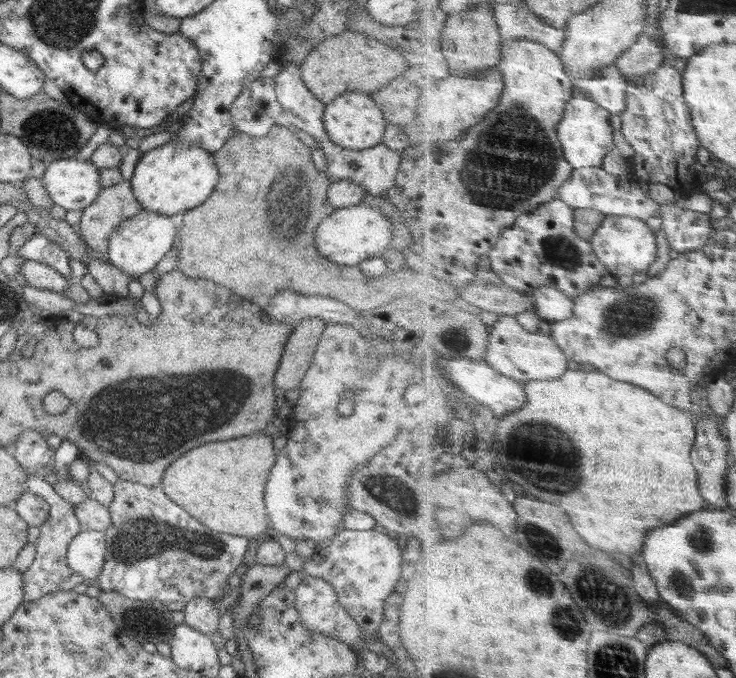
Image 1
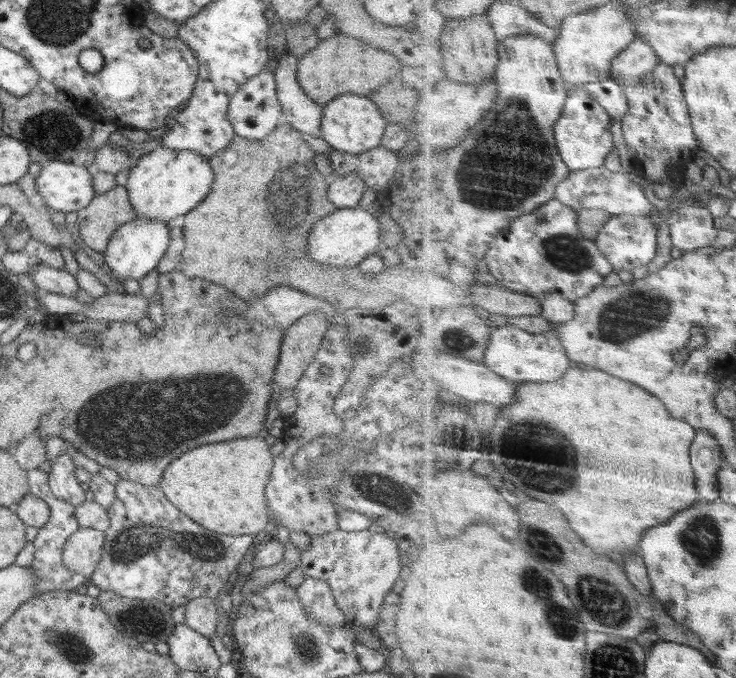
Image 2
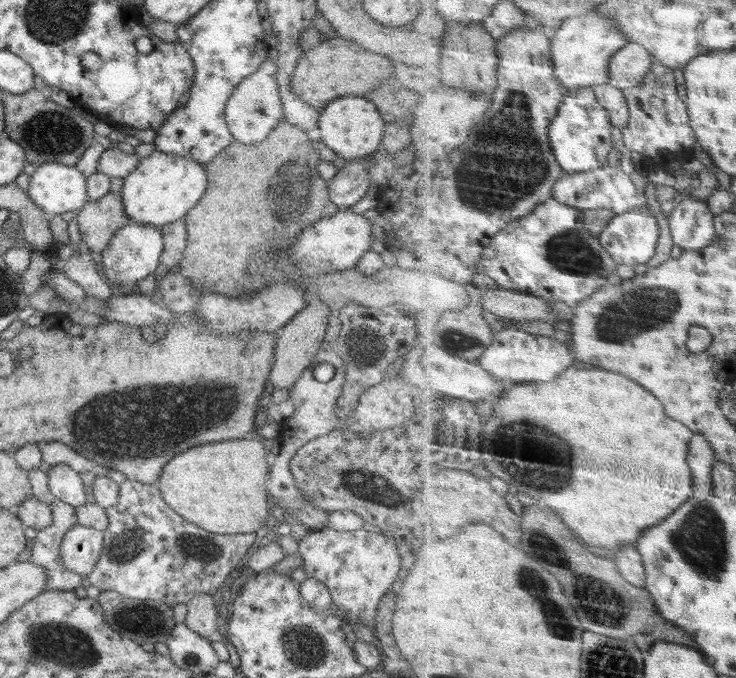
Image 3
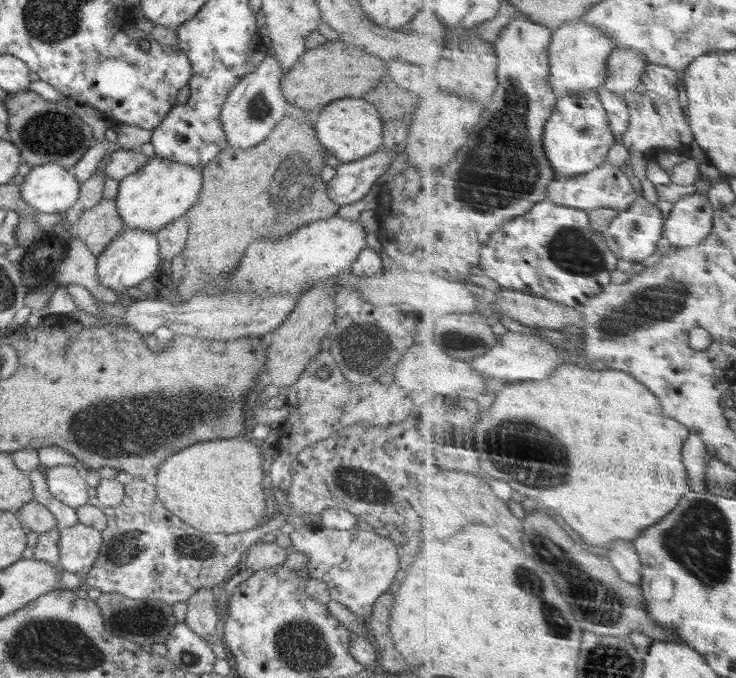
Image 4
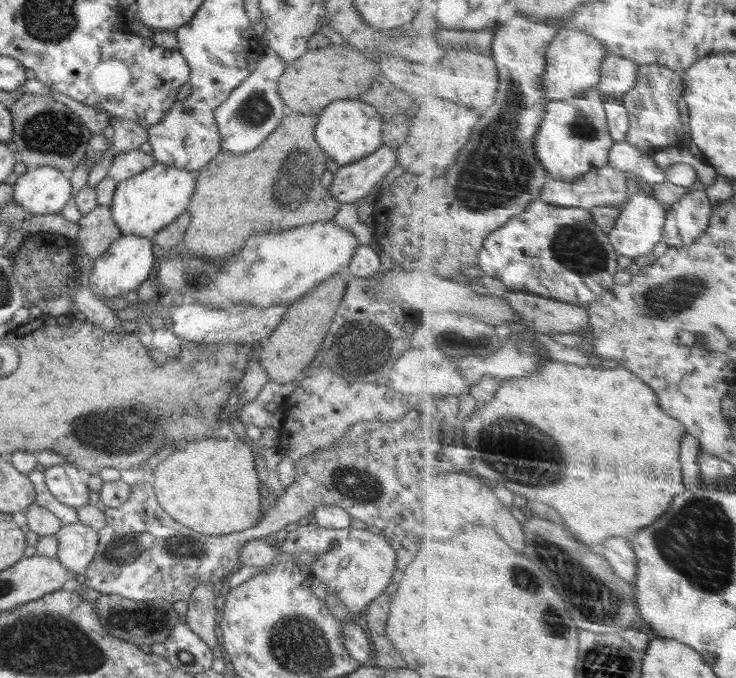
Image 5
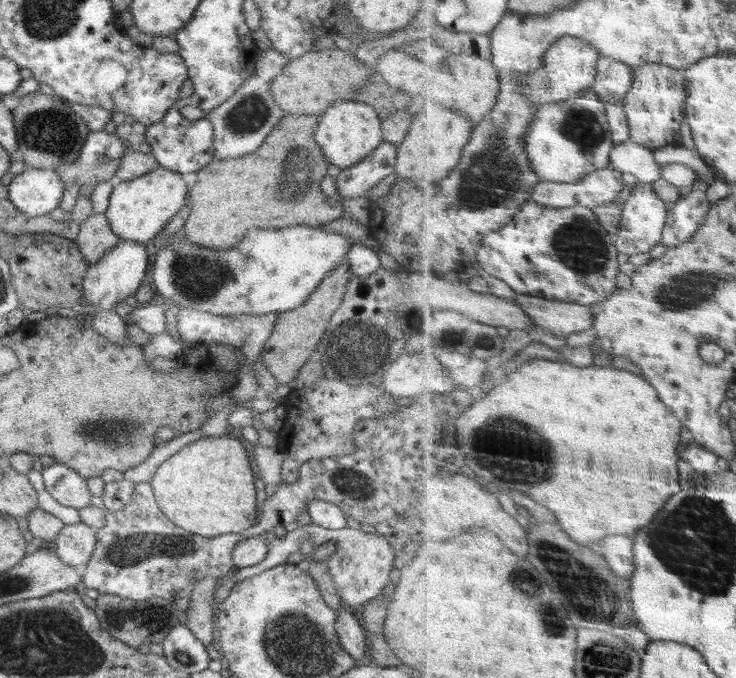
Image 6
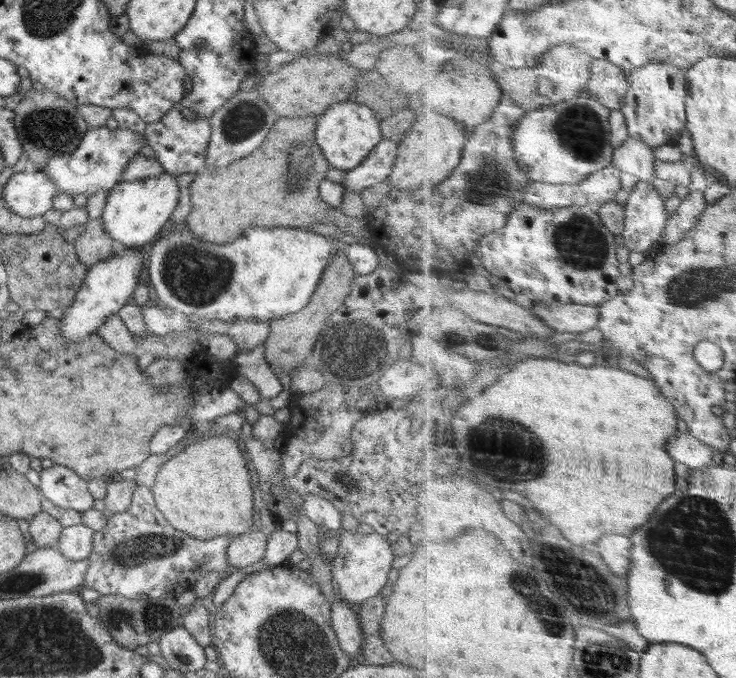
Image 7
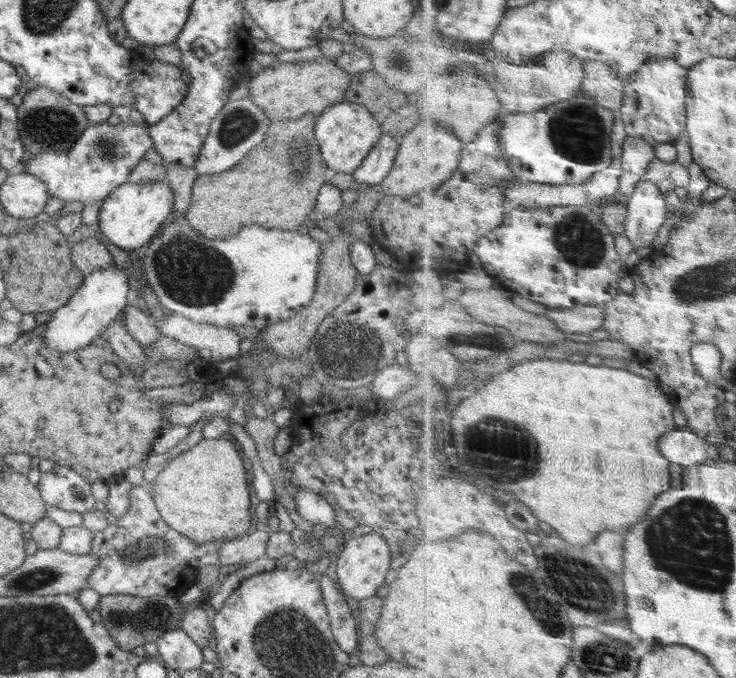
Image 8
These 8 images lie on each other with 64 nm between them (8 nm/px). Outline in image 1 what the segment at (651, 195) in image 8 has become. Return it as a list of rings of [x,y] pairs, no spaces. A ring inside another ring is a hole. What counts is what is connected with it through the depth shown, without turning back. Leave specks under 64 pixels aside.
[[[607,215],[605,223],[593,236],[591,241],[601,261],[610,269],[610,274],[614,276],[624,276],[624,274],[636,274],[636,272],[640,272],[641,270],[647,271],[648,268],[658,260],[658,250],[660,250],[660,248],[658,247],[656,234],[644,219],[631,216]]]

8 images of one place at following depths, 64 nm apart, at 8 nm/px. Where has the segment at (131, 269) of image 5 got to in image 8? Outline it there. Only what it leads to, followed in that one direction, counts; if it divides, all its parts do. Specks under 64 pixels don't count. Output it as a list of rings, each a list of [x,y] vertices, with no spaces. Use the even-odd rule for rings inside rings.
[[[115,262],[112,266],[93,270],[84,277],[80,288],[68,299],[68,302],[54,311],[45,324],[45,343],[50,350],[72,352],[88,346],[95,338],[103,335],[107,326],[119,318],[128,304],[128,295],[133,290],[128,284],[126,271]]]

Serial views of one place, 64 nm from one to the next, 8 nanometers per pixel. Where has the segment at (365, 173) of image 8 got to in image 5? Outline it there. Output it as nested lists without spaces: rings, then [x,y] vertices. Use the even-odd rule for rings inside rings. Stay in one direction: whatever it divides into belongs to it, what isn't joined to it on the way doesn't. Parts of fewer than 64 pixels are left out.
[[[388,145],[356,163],[339,168],[328,190],[340,203],[353,203],[368,196],[380,180],[397,172],[397,151]]]

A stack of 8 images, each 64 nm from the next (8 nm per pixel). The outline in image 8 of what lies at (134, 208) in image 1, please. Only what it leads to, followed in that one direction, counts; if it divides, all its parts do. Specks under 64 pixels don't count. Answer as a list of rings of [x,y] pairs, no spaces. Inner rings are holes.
[[[96,237],[73,243],[72,250],[75,255],[72,256],[71,261],[84,276],[93,270],[112,266],[114,262],[102,239],[96,239]]]

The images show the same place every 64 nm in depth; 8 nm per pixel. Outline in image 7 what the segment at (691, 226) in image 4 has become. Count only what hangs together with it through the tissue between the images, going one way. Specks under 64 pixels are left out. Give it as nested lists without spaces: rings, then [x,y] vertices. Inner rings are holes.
[[[700,166],[694,167],[694,178],[690,194],[681,201],[675,215],[669,219],[665,230],[666,244],[677,243],[686,236],[700,222],[700,217],[707,212],[710,202],[707,201],[707,190],[710,188],[708,176]]]

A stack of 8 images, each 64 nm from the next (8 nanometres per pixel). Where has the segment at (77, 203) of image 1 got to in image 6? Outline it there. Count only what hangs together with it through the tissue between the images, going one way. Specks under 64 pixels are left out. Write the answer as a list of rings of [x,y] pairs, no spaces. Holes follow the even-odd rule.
[[[26,168],[7,186],[7,199],[24,214],[38,218],[59,208],[65,188],[55,170]]]

